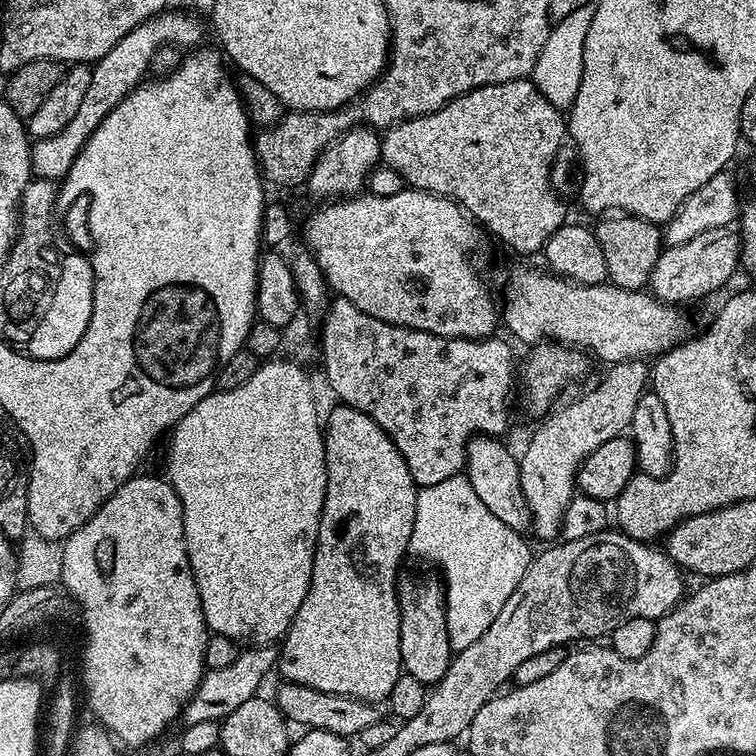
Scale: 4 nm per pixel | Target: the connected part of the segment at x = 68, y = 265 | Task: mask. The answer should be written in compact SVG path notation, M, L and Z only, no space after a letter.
M73 252L63 258L49 293L48 304L37 329L31 334L26 345L27 355L38 361L56 361L72 352L81 341L89 326L93 313L94 272L91 259L80 252Z

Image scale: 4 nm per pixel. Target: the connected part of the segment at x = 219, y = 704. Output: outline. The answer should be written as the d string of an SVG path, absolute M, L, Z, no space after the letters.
M248 646L237 651L234 662L225 668L210 668L200 679L200 685L196 688L192 699L189 700L182 713L182 720L185 725L192 725L198 722L221 721L234 714L242 702L246 702L252 696L261 691L264 679L268 671L275 669L278 664L278 652L272 646Z

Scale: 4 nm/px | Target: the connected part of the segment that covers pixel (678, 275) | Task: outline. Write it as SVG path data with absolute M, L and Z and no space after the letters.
M731 227L706 230L682 246L665 247L652 271L651 295L664 304L684 306L687 300L700 300L716 292L740 268L740 233Z

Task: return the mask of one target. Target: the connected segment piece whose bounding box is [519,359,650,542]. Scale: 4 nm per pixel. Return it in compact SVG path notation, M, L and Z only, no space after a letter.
M643 359L624 360L611 365L607 371L593 388L586 389L577 400L561 403L555 410L549 411L541 419L545 420L537 426L524 456L522 452L519 457L520 489L532 515L530 532L540 540L548 540L544 542L552 542L559 537L566 506L570 506L572 497L578 492L576 475L582 462L594 454L598 446L610 442L610 438L625 435L631 429L634 406L638 406L638 398L646 391L650 380L650 368Z

